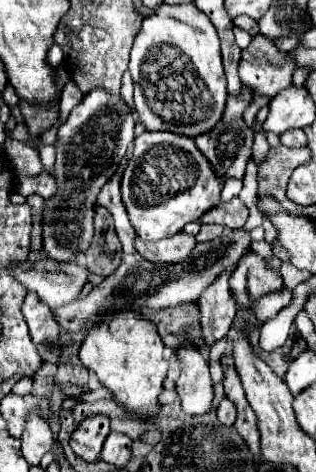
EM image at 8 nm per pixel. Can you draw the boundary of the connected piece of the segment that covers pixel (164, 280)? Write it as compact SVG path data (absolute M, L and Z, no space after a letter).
M123 163L117 173L105 183L101 189L97 203L107 207L109 213L115 219L115 229L119 235L119 241L123 245L123 259L117 271L109 277L105 277L97 287L87 297L79 297L69 305L63 305L53 311L55 321L69 333L77 331L89 331L93 325L101 323L105 315L117 313L117 311L141 311L143 307L149 309L163 309L163 307L175 307L179 303L193 303L199 299L199 295L223 273L223 271L235 271L237 263L245 257L245 251L251 251L251 235L243 229L225 229L221 237L205 243L197 243L195 249L191 251L187 263L177 263L177 265L157 265L141 259L137 251L133 249L133 239L135 239L135 229L129 223L127 209L121 199L121 179L127 163Z

